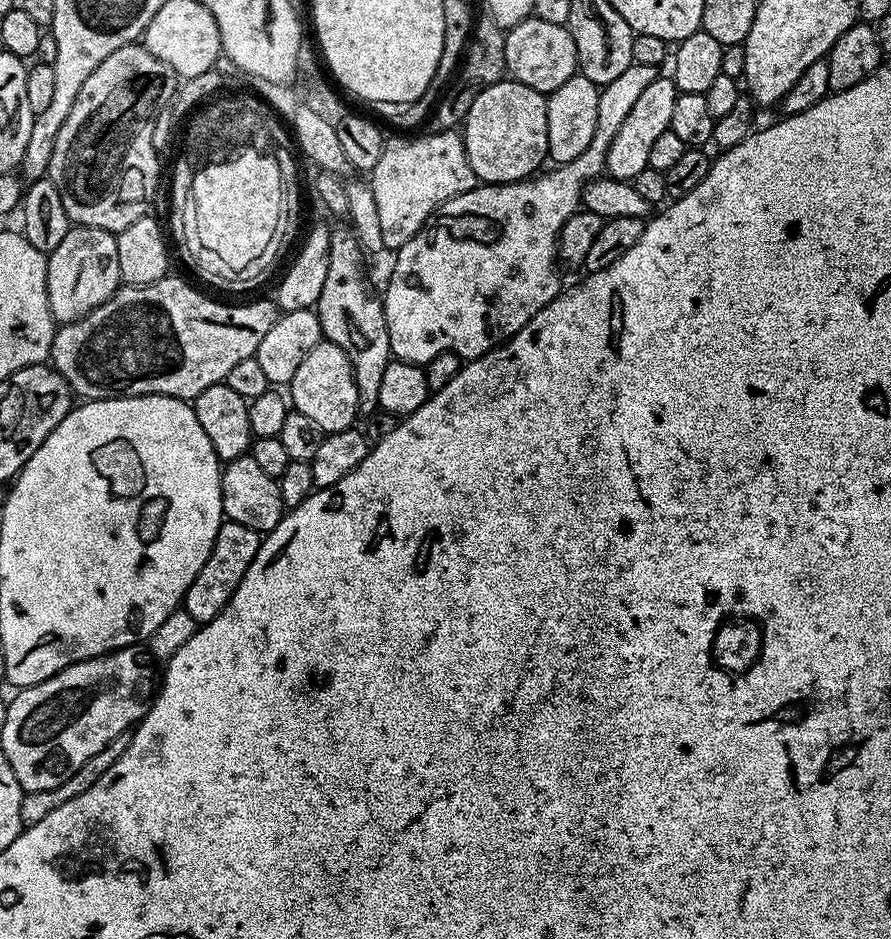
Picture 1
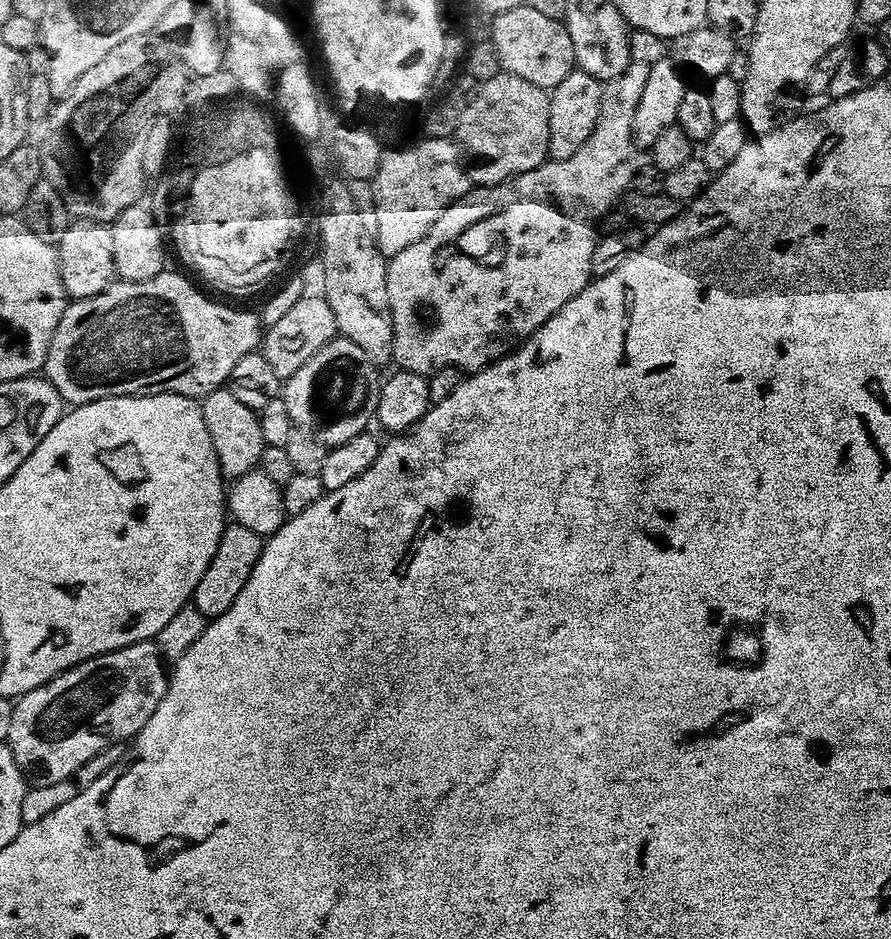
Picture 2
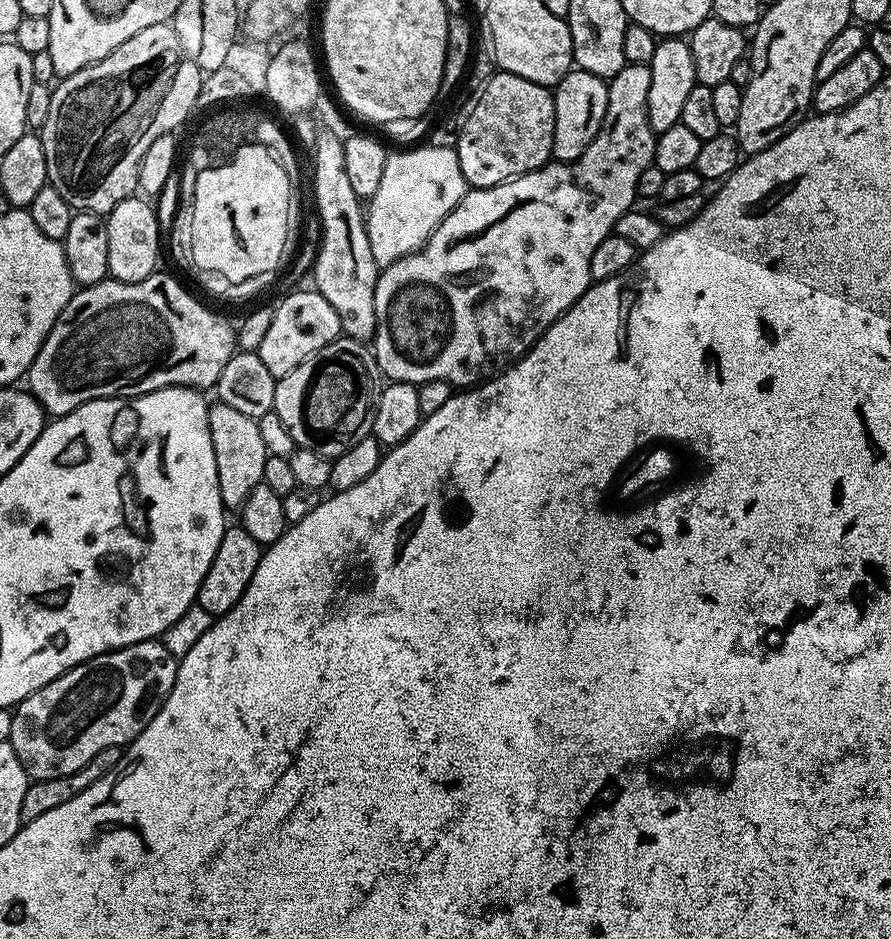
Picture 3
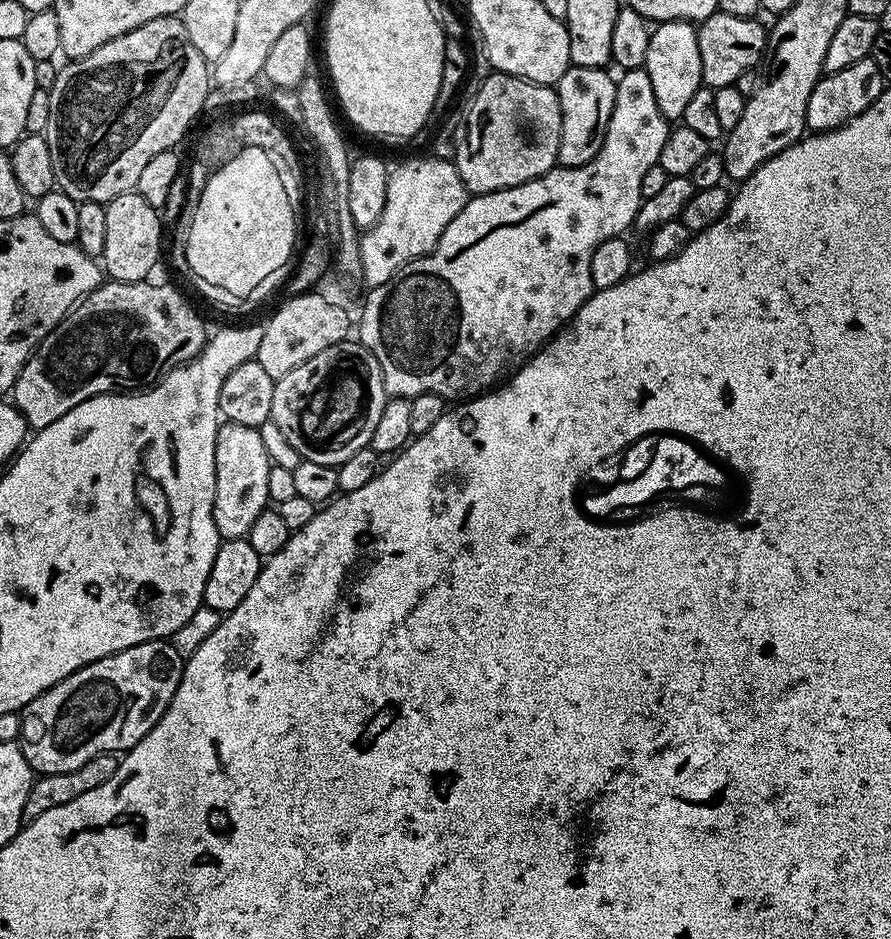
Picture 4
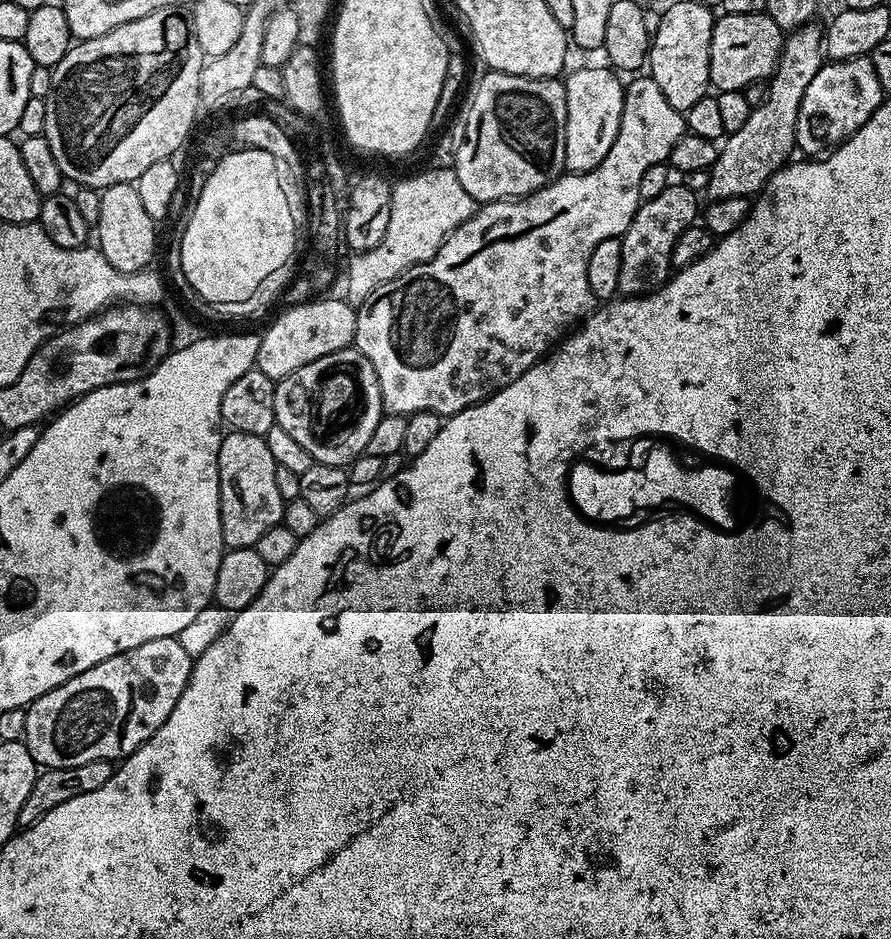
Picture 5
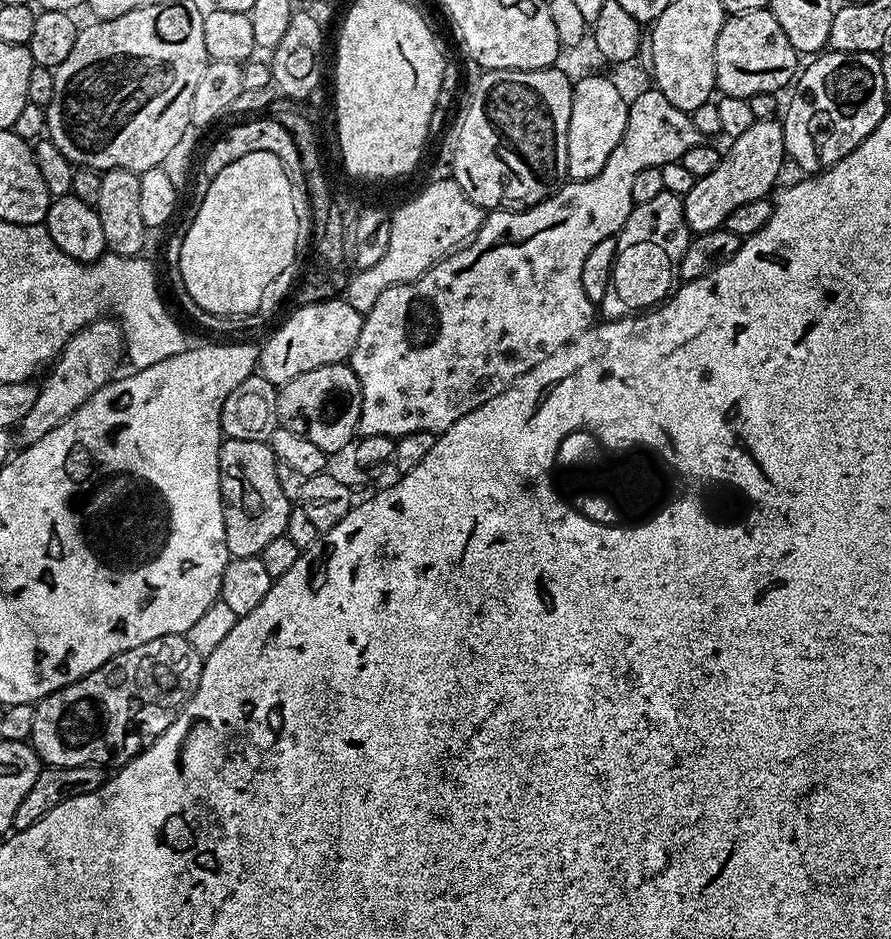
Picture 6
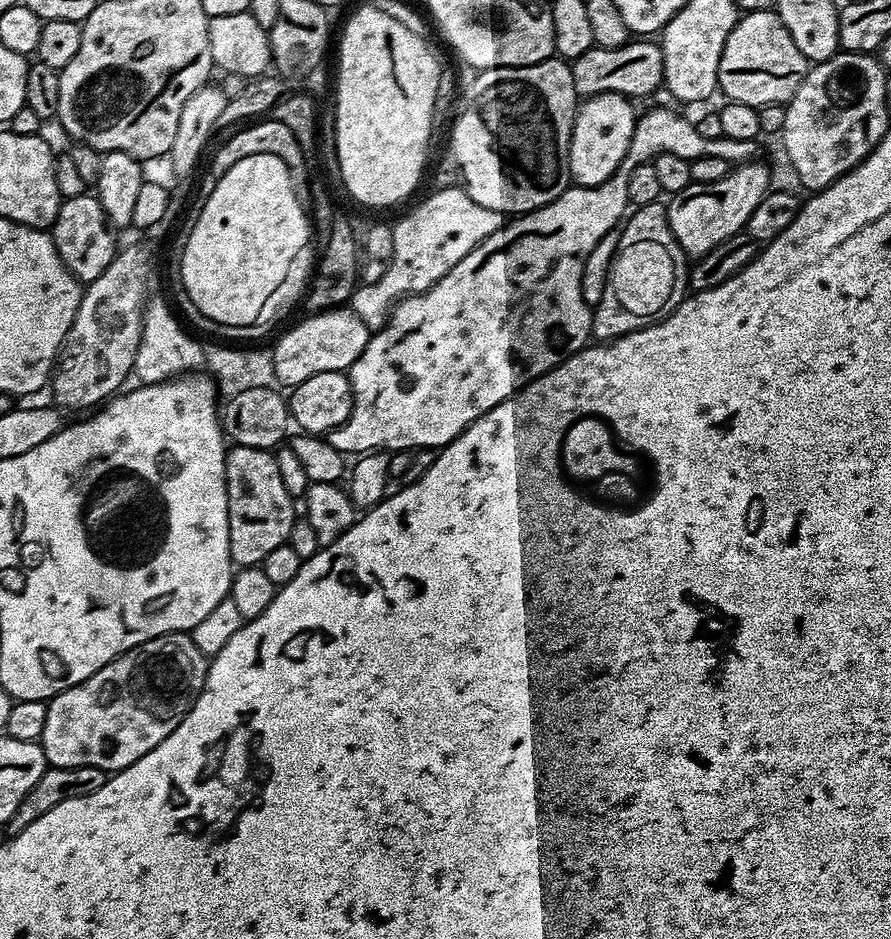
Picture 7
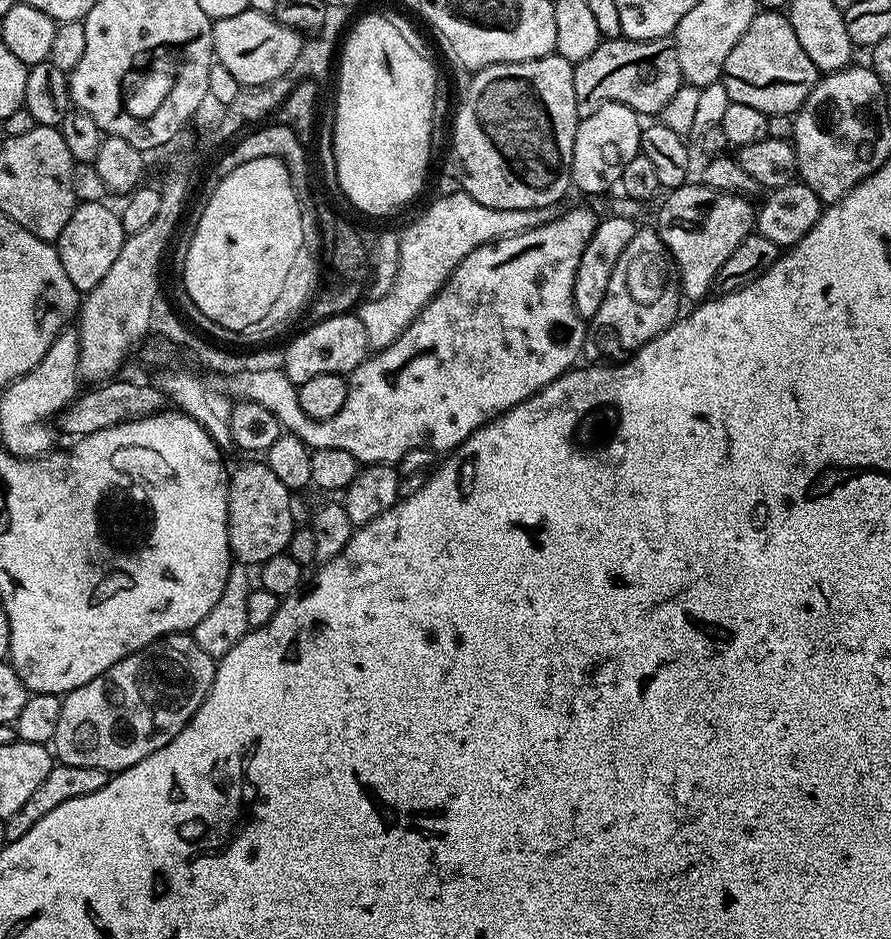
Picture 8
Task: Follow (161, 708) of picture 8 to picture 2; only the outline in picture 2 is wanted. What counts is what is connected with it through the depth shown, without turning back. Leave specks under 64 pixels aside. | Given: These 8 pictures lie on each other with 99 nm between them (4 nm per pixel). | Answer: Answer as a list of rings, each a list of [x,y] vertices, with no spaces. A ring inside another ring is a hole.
[[[143,640],[75,664],[73,668],[58,673],[50,682],[19,697],[14,703],[14,719],[10,721],[10,734],[6,743],[25,781],[38,786],[62,782],[62,778],[70,778],[78,766],[90,762],[90,758],[94,758],[94,754],[103,748],[109,748],[111,744],[123,745],[136,737],[142,726],[146,726],[150,714],[158,710],[158,702],[162,702],[166,694],[170,672],[164,667],[166,661],[155,642]]]

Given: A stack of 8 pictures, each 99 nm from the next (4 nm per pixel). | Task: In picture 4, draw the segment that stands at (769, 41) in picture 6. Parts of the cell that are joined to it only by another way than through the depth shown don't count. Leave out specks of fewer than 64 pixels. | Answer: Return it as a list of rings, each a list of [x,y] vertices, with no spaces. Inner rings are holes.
[[[719,10],[710,14],[710,18],[699,21],[696,30],[698,50],[702,58],[704,84],[707,87],[713,90],[733,87],[739,74],[757,67],[765,59],[769,29],[763,28],[758,21],[756,18],[734,18],[734,14]]]

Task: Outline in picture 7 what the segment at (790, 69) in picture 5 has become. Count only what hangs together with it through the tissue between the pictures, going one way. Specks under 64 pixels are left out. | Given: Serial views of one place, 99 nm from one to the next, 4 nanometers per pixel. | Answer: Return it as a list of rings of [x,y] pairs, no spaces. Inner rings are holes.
[[[755,158],[747,163],[737,163],[722,178],[718,178],[718,182],[693,182],[686,186],[686,190],[671,193],[669,200],[672,201],[666,204],[668,221],[685,256],[704,256],[714,250],[714,246],[747,229],[750,214],[754,214],[754,206],[758,206],[758,202],[762,202],[764,195],[773,187],[767,166],[759,162]]]

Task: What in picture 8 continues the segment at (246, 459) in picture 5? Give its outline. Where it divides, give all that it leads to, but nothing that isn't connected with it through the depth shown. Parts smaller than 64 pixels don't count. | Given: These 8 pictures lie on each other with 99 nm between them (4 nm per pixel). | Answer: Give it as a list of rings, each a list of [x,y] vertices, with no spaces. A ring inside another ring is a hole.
[[[266,462],[231,469],[228,477],[228,547],[239,563],[259,566],[287,549],[294,531],[292,496]]]

